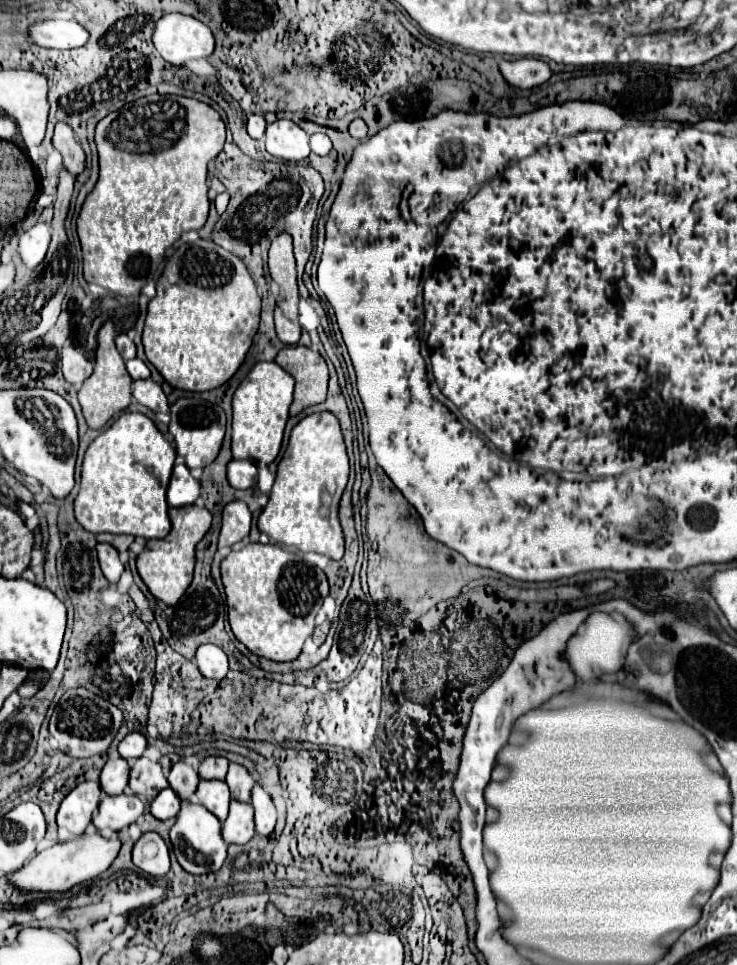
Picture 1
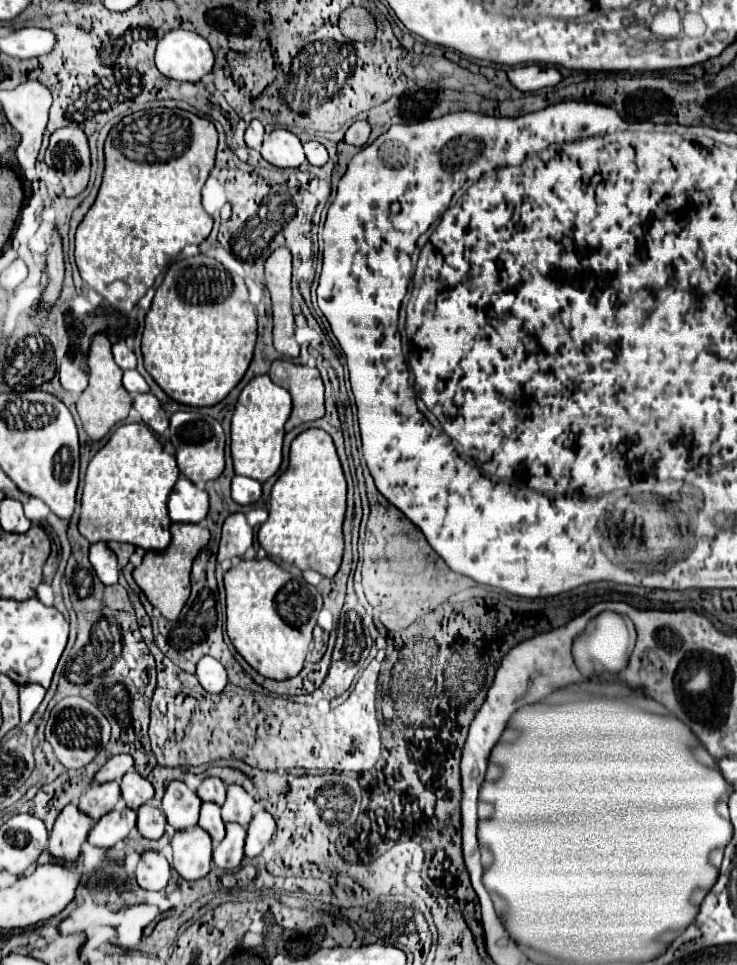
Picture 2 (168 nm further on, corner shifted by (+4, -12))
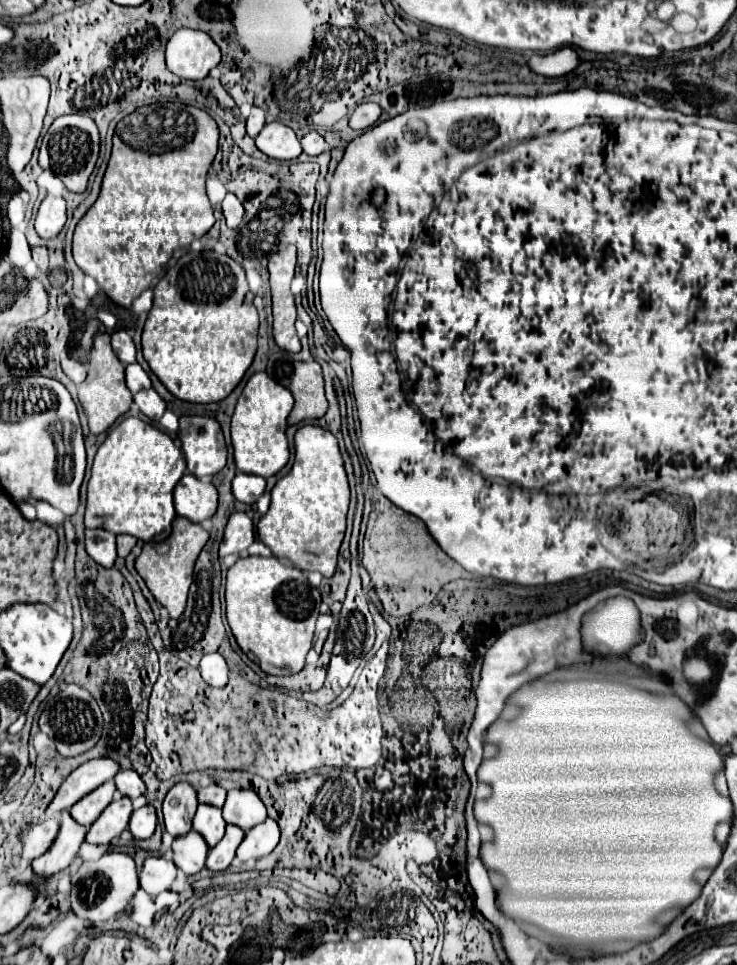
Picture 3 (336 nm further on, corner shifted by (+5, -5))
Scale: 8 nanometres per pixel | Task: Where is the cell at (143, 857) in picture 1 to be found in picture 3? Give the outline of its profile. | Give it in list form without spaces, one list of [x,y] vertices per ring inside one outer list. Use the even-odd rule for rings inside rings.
[[[151,855],[145,859],[139,879],[141,879],[141,887],[147,893],[157,895],[171,887],[171,883],[175,881],[175,875],[177,875],[177,869],[175,869],[173,861],[165,861],[163,857]]]

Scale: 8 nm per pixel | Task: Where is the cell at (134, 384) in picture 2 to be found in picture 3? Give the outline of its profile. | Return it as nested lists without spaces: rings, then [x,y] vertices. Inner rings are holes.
[[[139,363],[127,365],[125,373],[127,373],[127,387],[131,393],[137,393],[141,389],[151,389],[151,379]]]

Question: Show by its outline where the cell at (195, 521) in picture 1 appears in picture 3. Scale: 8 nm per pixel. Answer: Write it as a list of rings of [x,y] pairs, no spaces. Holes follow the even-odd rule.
[[[175,517],[173,533],[167,539],[167,553],[159,553],[153,543],[145,543],[141,555],[135,561],[137,573],[143,577],[149,591],[153,593],[153,597],[169,611],[169,615],[173,619],[181,617],[181,613],[185,611],[187,593],[193,583],[193,565],[195,565],[201,549],[205,547],[207,539],[209,539],[209,533],[199,523],[193,523],[185,517]]]

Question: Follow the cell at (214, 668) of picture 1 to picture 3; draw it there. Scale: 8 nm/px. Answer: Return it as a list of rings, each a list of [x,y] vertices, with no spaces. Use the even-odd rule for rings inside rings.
[[[219,653],[205,655],[201,659],[199,671],[201,671],[205,683],[211,685],[211,687],[225,687],[227,681],[229,681],[229,667]]]

